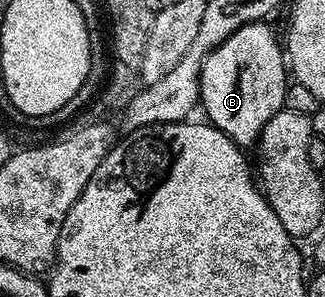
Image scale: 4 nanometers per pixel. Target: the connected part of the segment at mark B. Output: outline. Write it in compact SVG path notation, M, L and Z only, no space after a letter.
M257 21L249 26L242 26L233 35L228 36L207 55L202 64L200 79L200 109L205 109L204 117L212 126L219 128L242 148L249 148L263 132L267 120L275 116L275 112L283 109L285 104L285 87L287 85L287 58L283 46L277 43L277 34L269 27L268 21Z

